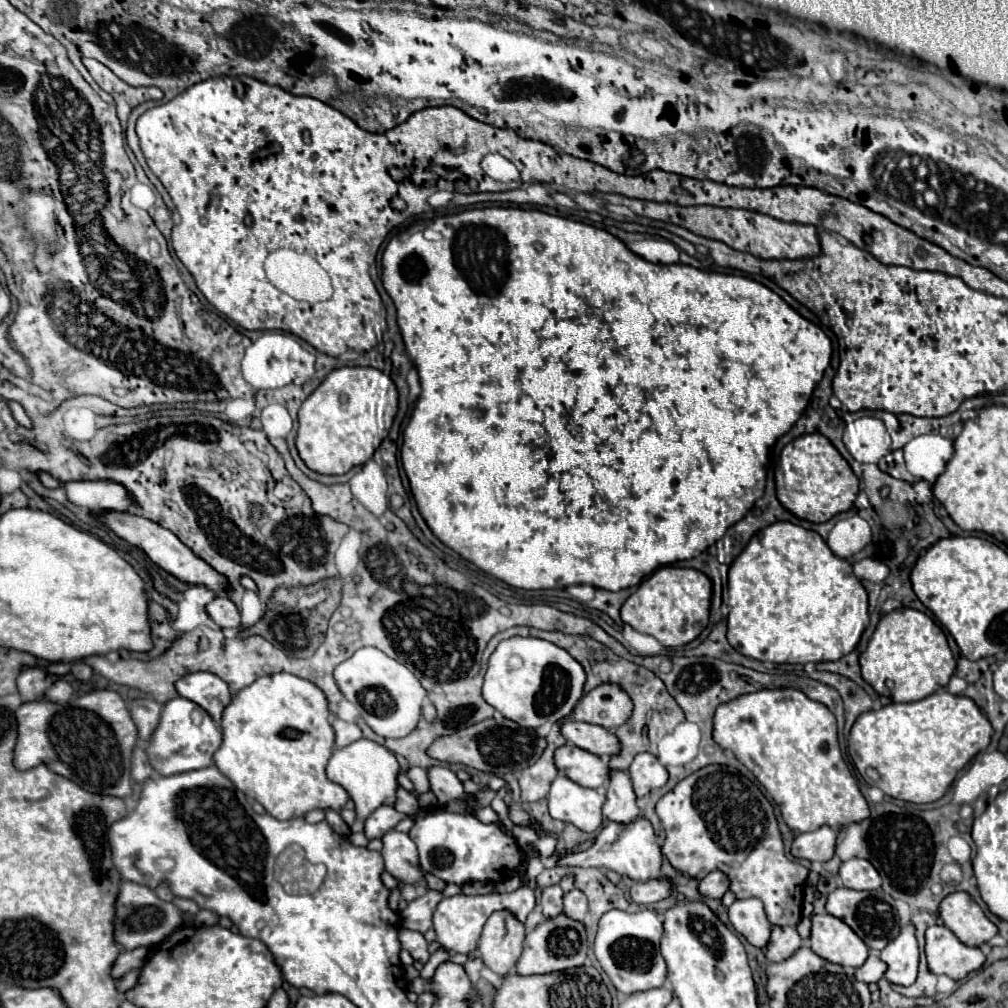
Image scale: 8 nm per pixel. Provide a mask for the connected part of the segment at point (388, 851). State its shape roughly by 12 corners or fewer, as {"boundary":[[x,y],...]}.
{"boundary":[[407,833],[383,837],[385,869],[403,885],[427,887]]}

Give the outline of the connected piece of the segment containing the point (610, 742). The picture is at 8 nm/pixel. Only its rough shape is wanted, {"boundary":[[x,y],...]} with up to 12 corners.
{"boundary":[[567,721],[563,737],[593,753],[617,755],[621,741],[605,727]]}

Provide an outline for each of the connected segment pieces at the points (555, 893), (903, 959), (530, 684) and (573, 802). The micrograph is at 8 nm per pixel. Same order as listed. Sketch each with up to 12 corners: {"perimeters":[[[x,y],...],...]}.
{"perimeters":[[[559,885],[543,887],[541,905],[547,919],[563,913]],[[905,925],[883,951],[885,979],[913,985],[919,949],[913,925]],[[511,637],[483,699],[517,725],[567,717],[585,671],[565,649]],[[567,777],[549,791],[553,819],[581,831],[603,825],[607,797]]]}

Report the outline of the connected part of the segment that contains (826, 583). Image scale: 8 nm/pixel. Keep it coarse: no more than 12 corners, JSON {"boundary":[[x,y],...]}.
{"boundary":[[789,521],[731,565],[726,637],[837,661],[869,623],[851,563]]}

